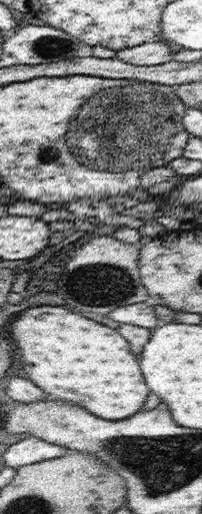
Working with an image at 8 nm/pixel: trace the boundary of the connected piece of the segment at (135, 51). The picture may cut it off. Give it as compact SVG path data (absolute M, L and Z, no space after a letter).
M151 40L139 46L116 51L116 57L135 66L155 66L169 62L172 58L169 43Z

